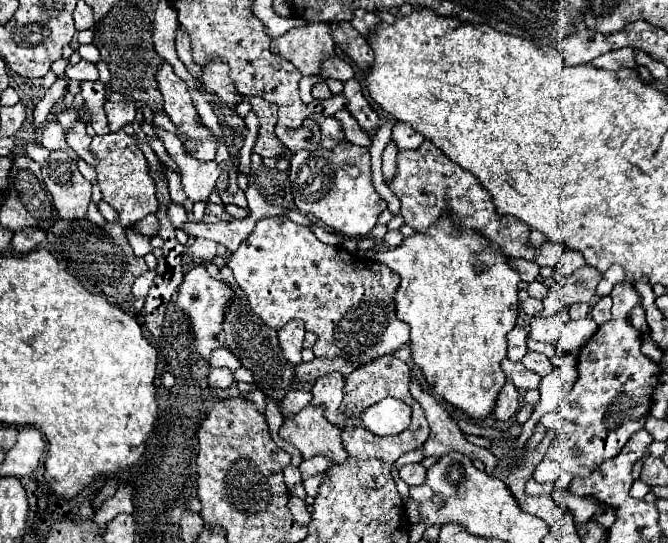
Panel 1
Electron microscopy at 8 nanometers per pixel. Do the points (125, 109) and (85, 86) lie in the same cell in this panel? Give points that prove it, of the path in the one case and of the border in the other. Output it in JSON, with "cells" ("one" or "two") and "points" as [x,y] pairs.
{"cells":"two","points":[[108,95],[106,99],[106,104],[104,105],[104,111],[107,117],[109,134]]}

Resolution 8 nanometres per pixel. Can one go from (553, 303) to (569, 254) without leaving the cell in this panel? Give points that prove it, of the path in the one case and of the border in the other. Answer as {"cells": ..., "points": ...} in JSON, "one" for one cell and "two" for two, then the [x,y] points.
{"cells":"two","points":[[555,275],[570,276],[572,275],[572,273],[575,273],[578,269],[585,267],[587,264]]}

